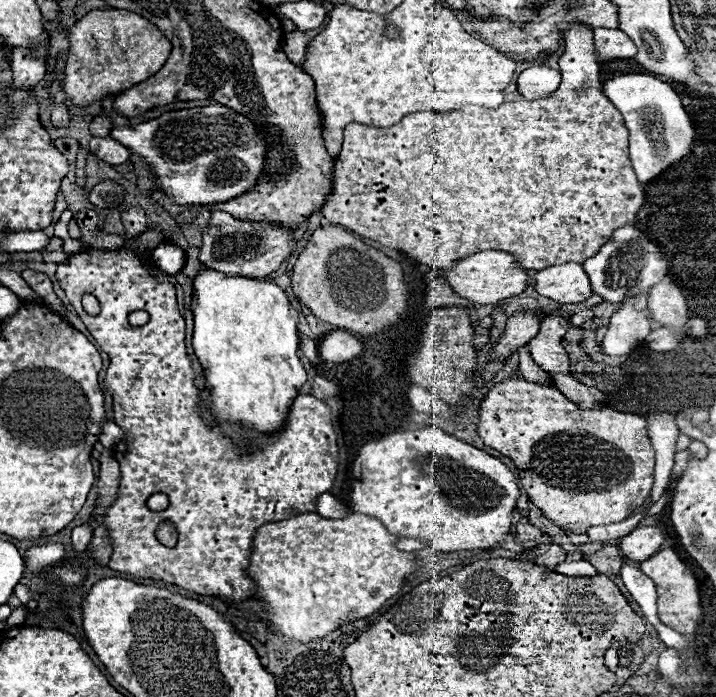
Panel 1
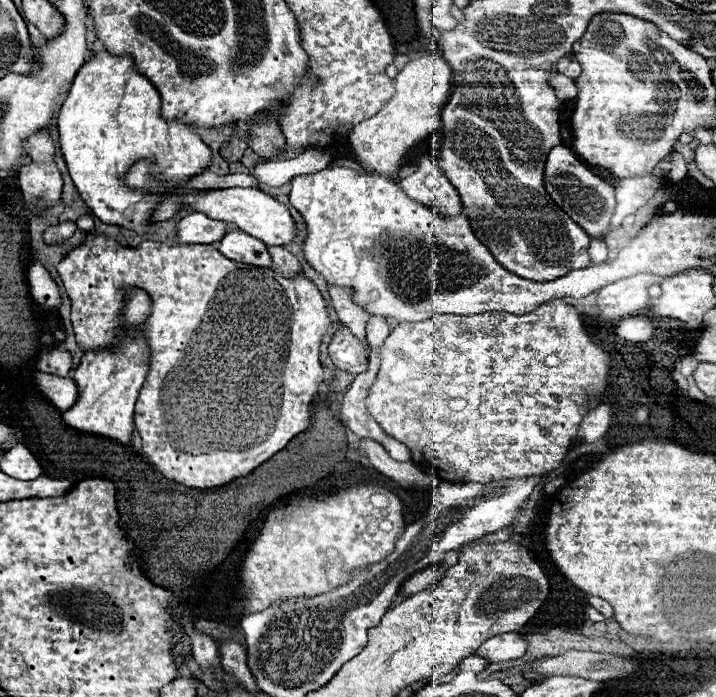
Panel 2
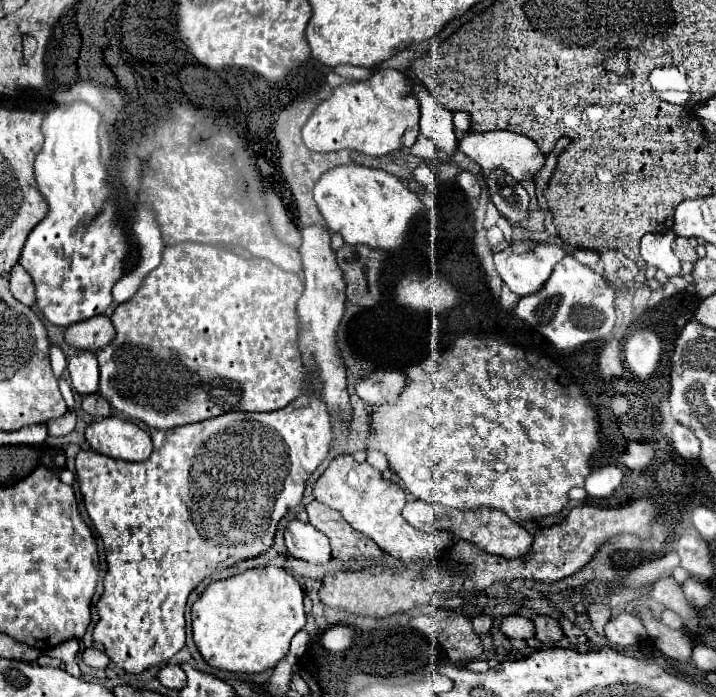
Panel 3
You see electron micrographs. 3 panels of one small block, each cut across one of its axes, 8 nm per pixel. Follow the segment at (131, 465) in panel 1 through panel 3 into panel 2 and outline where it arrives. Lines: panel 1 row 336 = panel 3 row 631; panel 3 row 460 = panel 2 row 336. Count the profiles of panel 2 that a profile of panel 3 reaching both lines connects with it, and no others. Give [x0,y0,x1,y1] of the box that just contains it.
[56,230,330,488]

